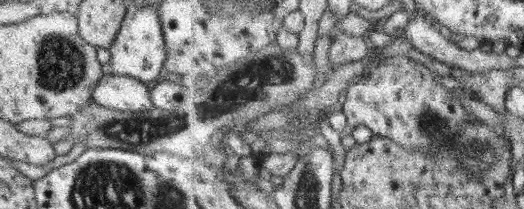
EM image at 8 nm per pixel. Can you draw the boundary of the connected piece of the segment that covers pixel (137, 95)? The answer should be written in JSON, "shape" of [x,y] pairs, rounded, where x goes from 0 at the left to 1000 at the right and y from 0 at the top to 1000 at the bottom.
{"shape":[[[197,349],[176,416],[172,464],[193,512],[219,531],[269,536],[292,522],[284,407],[240,359]]]}

